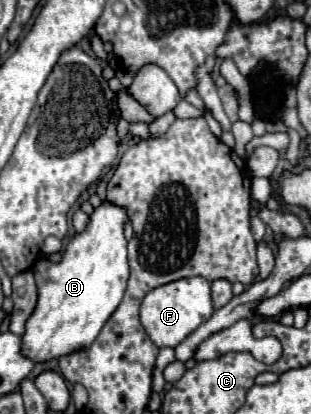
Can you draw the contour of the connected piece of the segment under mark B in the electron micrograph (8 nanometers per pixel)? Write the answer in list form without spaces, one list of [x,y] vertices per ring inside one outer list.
[[[103,202],[93,214],[91,222],[85,232],[77,234],[65,248],[63,260],[59,264],[45,266],[45,258],[39,260],[33,266],[37,290],[39,290],[39,300],[29,316],[29,322],[25,326],[25,334],[21,336],[23,340],[23,354],[35,362],[35,364],[45,364],[53,358],[67,356],[71,352],[89,348],[97,334],[101,332],[103,324],[109,320],[109,316],[115,312],[119,306],[125,288],[127,288],[127,278],[129,278],[129,264],[127,264],[127,240],[123,236],[123,224],[127,222],[127,212],[119,206],[113,206],[109,202]]]

